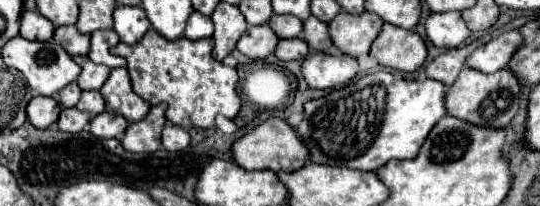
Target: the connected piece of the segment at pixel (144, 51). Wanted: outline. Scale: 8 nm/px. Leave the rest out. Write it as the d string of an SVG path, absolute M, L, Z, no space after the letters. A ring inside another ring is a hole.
M150 28L146 32L146 36L134 44L128 46L124 42L120 42L112 52L118 56L124 56L128 60L128 72L132 78L132 86L134 92L146 100L150 106L166 102L168 110L166 110L166 118L182 128L214 128L214 118L218 114L224 114L226 118L234 118L242 106L242 100L238 96L238 72L236 68L224 66L222 62L212 58L212 48L214 42L212 38L202 38L202 40L188 40L188 38L178 38L178 40L166 40L164 36L160 36L154 28Z

